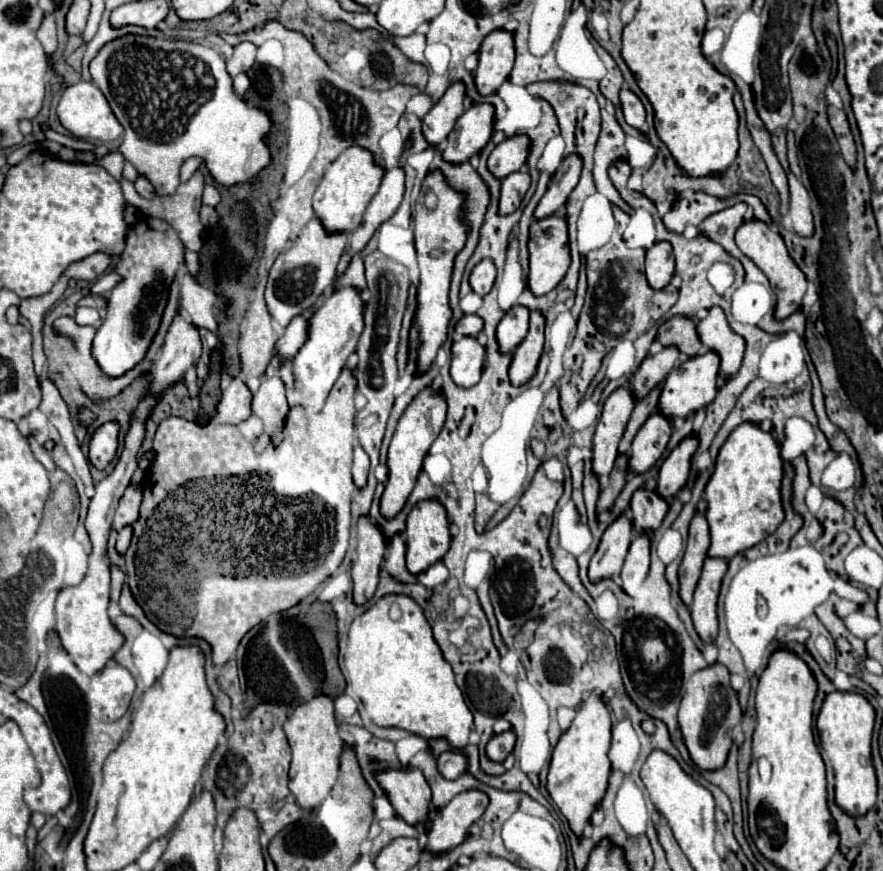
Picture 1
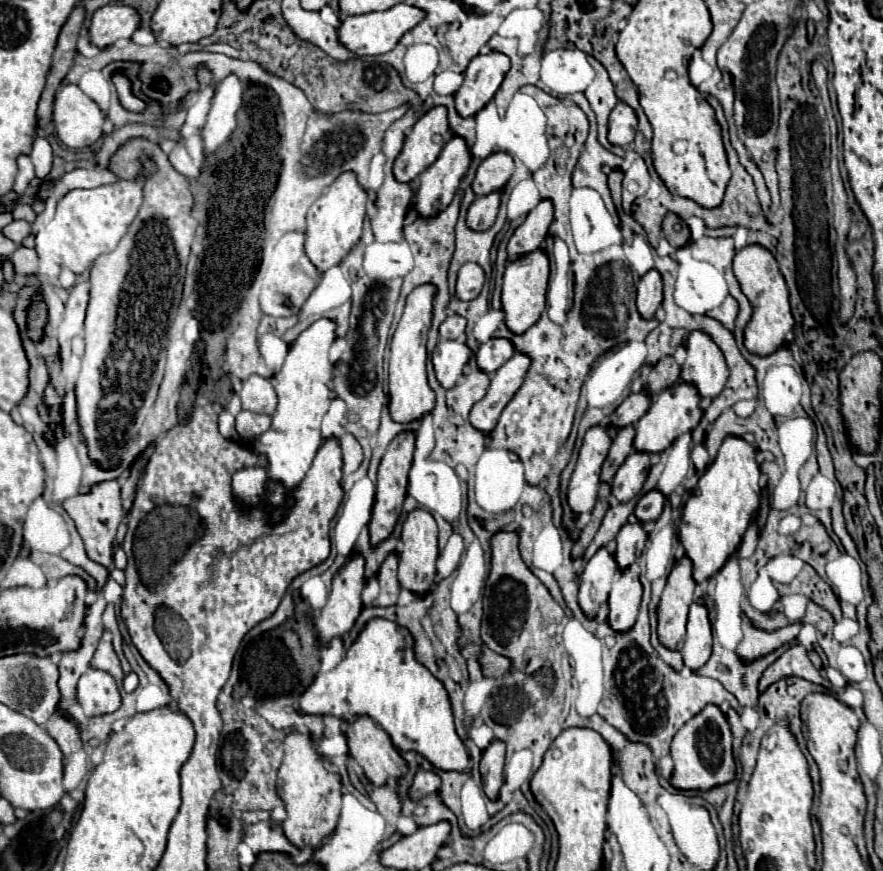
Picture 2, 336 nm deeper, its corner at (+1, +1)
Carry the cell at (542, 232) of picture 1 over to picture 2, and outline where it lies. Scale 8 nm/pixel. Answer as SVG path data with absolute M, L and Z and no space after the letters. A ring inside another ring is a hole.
M533 251L521 257L515 263L509 263L503 275L503 293L501 293L501 309L505 313L505 325L511 333L521 335L525 333L545 309L545 291L547 291L547 277L549 277L549 257L543 251Z

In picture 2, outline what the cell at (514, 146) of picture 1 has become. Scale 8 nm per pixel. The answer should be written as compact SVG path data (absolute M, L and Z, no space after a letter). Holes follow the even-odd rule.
M493 153L477 167L477 175L471 183L475 195L489 195L503 189L513 175L513 157L509 153Z

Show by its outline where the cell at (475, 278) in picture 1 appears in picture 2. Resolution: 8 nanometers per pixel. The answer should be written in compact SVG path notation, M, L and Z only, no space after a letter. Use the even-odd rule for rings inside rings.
M467 263L463 265L463 269L459 269L457 275L457 287L455 287L455 295L461 301L471 301L481 293L481 287L485 283L485 273L479 265L475 263Z

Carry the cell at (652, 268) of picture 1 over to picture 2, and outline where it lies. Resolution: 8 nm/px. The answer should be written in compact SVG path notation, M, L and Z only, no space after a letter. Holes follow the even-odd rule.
M649 271L637 285L637 311L643 319L653 319L663 301L663 279L657 271Z

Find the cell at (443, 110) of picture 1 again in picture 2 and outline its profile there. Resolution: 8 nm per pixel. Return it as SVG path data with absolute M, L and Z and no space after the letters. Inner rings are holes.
M433 107L409 131L399 157L393 163L393 175L399 183L409 183L421 175L447 143L447 109Z

